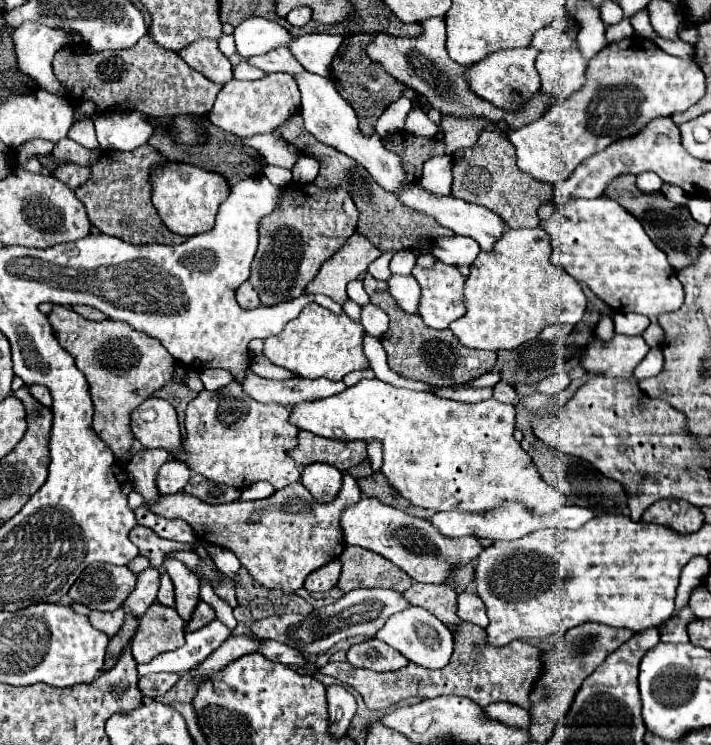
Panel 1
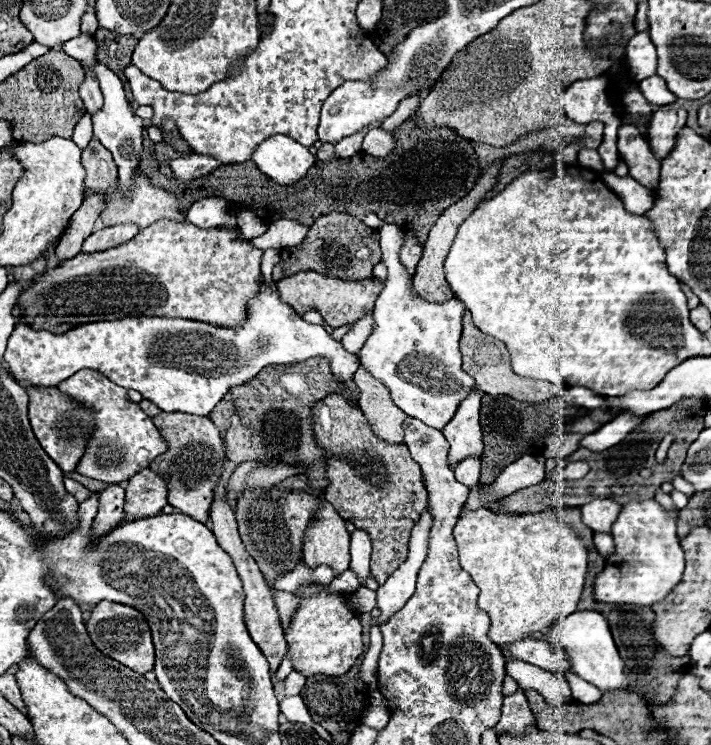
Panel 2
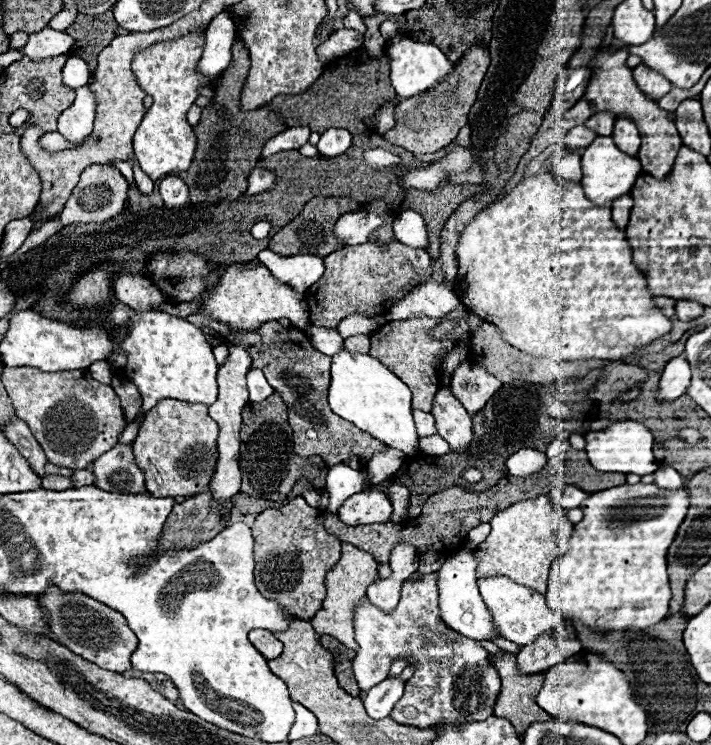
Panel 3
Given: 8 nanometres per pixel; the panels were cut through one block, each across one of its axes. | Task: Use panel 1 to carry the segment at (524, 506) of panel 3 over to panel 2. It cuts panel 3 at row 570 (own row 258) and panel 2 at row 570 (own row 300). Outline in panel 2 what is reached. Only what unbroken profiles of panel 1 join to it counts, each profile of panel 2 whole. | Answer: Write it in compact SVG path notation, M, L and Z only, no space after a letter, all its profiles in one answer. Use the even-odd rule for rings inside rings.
M566 506L536 514L494 514L490 510L464 508L454 538L460 550L460 566L480 588L478 606L490 618L490 638L500 646L506 662L518 660L506 646L520 640L538 640L552 624L576 612L586 578L586 548L562 520Z

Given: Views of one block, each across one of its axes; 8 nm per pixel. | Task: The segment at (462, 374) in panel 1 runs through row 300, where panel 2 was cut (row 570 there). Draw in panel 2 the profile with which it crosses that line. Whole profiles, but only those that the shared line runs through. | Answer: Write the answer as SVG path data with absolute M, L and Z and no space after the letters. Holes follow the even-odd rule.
M330 394L318 402L312 408L312 416L316 442L324 450L332 452L326 468L330 484L324 490L324 500L328 500L344 520L350 520L358 530L364 530L370 536L370 572L376 582L382 584L408 556L412 528L426 508L426 490L422 484L420 466L410 458L404 444L390 446L374 436L362 410L354 408L340 394Z

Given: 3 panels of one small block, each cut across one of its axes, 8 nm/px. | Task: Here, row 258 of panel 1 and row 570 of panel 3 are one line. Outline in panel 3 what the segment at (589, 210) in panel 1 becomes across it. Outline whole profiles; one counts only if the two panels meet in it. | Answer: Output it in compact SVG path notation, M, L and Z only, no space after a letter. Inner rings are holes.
M624 484L612 490L592 492L584 502L584 518L574 526L568 554L552 564L548 606L560 610L568 624L584 624L598 630L644 628L660 622L670 610L670 580L666 572L666 552L690 508L690 490L682 484L678 490L664 490L656 484Z

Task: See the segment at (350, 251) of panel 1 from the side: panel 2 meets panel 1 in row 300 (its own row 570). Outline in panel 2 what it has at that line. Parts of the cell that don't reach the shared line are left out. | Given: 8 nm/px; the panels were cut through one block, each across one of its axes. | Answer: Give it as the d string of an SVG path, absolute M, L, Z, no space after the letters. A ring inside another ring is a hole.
M326 500L320 502L312 522L304 532L302 554L304 554L304 562L310 568L328 564L334 568L336 574L348 570L350 536L346 532L346 522Z

